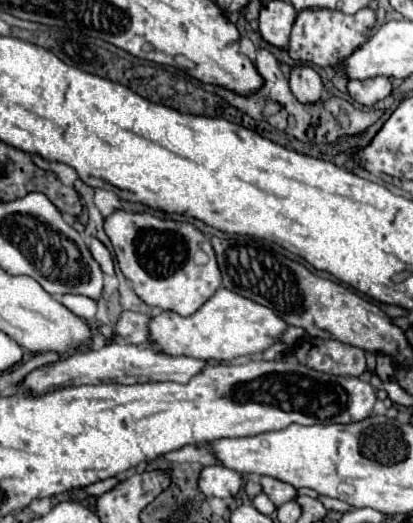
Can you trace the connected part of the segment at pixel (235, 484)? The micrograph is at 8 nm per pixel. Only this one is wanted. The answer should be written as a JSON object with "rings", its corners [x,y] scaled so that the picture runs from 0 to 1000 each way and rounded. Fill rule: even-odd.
{"rings":[[[535,887],[521,891],[501,891],[487,899],[482,910],[482,937],[501,948],[501,952],[559,952],[574,948],[574,941],[584,937],[584,910],[569,899],[554,899]]]}

